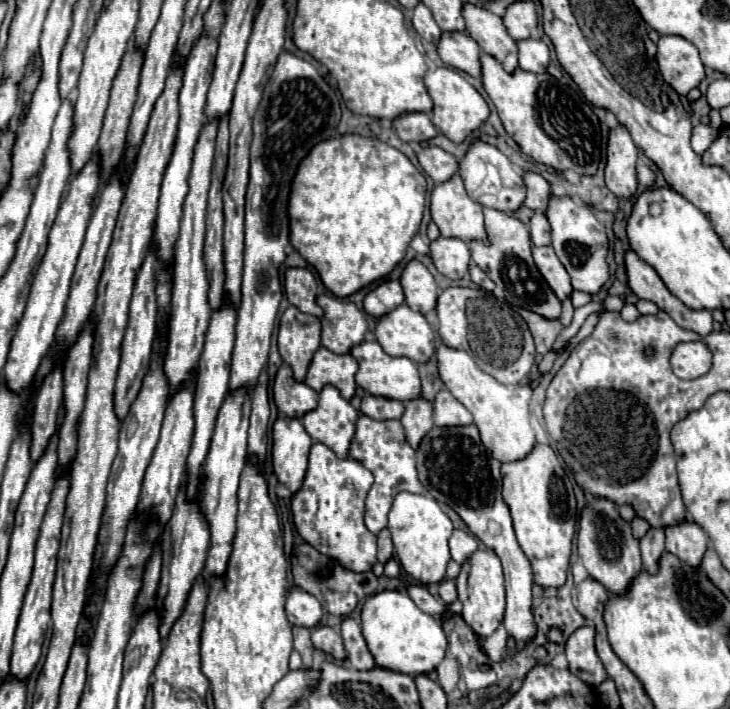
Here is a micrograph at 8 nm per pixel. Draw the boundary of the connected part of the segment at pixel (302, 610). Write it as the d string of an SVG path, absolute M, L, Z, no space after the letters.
M291 587L285 601L287 619L299 627L315 627L323 615L321 603L299 587Z

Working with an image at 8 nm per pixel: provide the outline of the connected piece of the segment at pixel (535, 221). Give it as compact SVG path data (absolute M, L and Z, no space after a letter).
M535 211L529 223L529 231L531 231L531 241L533 245L549 245L549 223L547 217L541 211Z

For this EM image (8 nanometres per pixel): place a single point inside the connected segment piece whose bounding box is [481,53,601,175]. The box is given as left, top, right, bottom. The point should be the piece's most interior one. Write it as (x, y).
(551, 122)

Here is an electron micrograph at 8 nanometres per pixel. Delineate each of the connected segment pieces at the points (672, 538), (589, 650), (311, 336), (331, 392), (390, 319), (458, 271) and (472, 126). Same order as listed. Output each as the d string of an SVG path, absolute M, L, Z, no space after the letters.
M685 521L665 529L665 549L673 555L679 555L679 559L683 559L685 563L691 563L691 567L697 567L701 563L707 547L709 539L705 531L693 521Z
M581 627L569 635L565 645L569 671L583 679L587 685L597 687L607 679L607 671L595 651L595 629Z
M287 307L279 321L279 353L293 369L297 381L305 379L309 361L321 345L321 323L317 317L301 313L297 307Z
M325 385L319 393L319 405L307 411L301 421L313 441L327 445L339 457L347 457L347 447L355 433L355 419L357 409L333 385Z
M405 303L377 319L375 339L379 341L379 345L383 347L383 351L387 355L409 357L411 361L417 361L417 363L427 361L435 353L435 331L433 331L433 327L427 323L427 319L419 311L411 311Z
M439 237L431 241L431 259L439 273L449 279L461 279L469 269L469 243L457 237Z
M435 67L429 69L425 75L425 87L429 91L429 97L433 99L433 111L431 121L433 125L453 143L461 143L467 135L471 135L475 129L481 127L481 123L489 117L489 107L485 99L465 81L465 77L449 67Z

